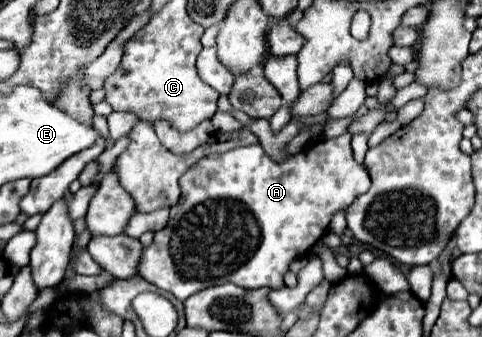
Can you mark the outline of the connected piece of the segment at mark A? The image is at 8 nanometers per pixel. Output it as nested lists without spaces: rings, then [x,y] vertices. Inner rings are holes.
[[[341,134],[337,138],[325,138],[325,140],[317,140],[315,144],[309,144],[305,146],[299,154],[291,156],[289,160],[277,164],[273,162],[263,150],[259,144],[253,144],[253,146],[247,146],[247,148],[235,148],[235,150],[229,150],[229,152],[223,152],[223,154],[209,154],[207,158],[201,158],[195,166],[191,166],[183,176],[181,176],[181,198],[179,202],[171,208],[171,218],[169,218],[169,224],[155,232],[155,240],[151,246],[143,248],[143,258],[141,258],[141,264],[139,264],[139,274],[149,280],[151,284],[155,284],[157,288],[161,290],[167,290],[171,294],[175,294],[179,300],[187,300],[191,294],[207,288],[207,286],[215,286],[215,284],[223,284],[223,282],[233,282],[237,286],[243,286],[243,288],[263,288],[263,286],[269,286],[269,288],[283,288],[283,274],[289,270],[289,264],[295,260],[295,258],[301,258],[305,256],[307,252],[311,252],[311,248],[315,246],[317,240],[323,238],[323,234],[327,232],[329,228],[329,222],[331,222],[331,216],[335,214],[335,210],[343,210],[347,206],[353,204],[353,200],[357,196],[361,196],[363,192],[369,190],[371,186],[371,180],[369,180],[369,174],[365,170],[363,164],[357,164],[353,160],[353,150],[351,150],[351,134]]]

